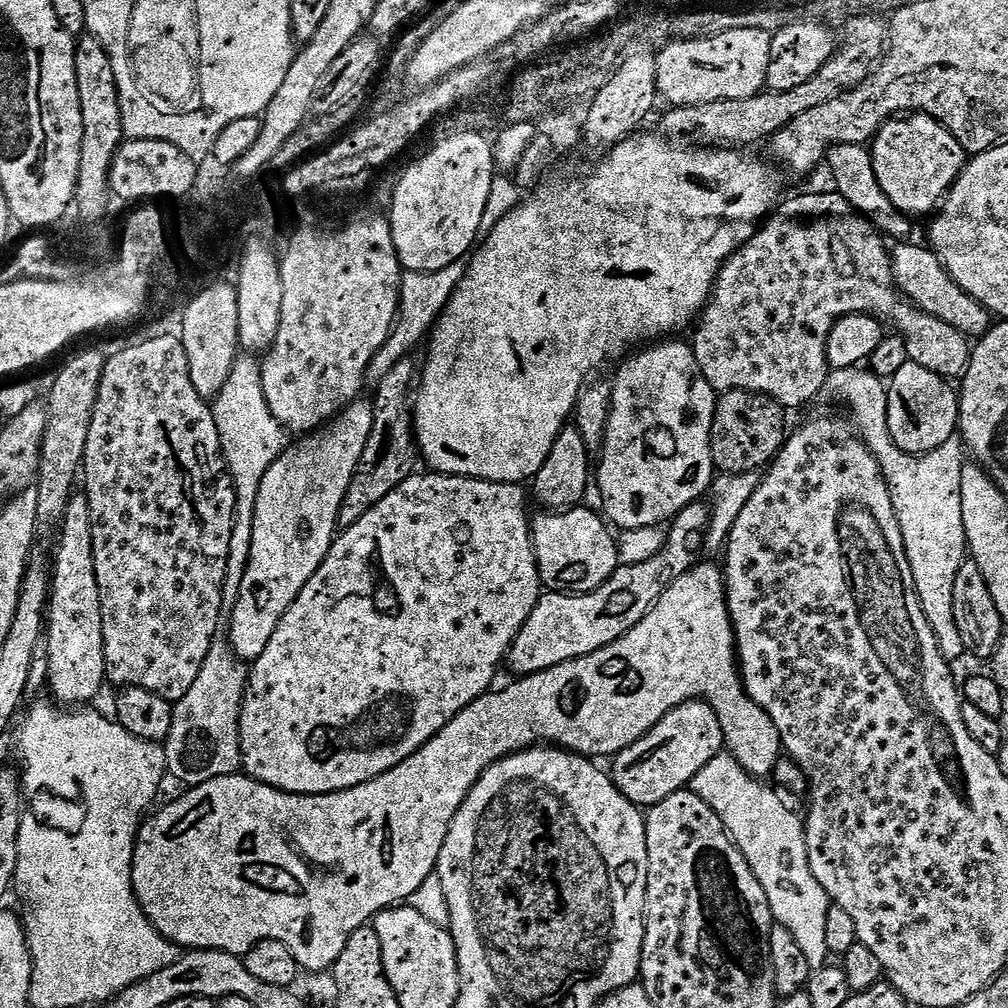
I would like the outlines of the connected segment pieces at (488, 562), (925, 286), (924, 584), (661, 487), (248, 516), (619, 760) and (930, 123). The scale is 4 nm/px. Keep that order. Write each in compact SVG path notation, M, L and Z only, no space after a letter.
M431 470L425 471L425 473L425 476L413 474L410 478L406 478L406 482L402 482L402 486L390 490L390 494L386 494L386 498L382 498L382 502L378 502L378 506L366 510L366 514L362 514L362 518L358 518L358 522L354 522L354 526L343 529L337 535L332 542L332 549L326 554L322 566L318 566L314 578L310 578L310 582L306 582L306 586L302 586L302 594L298 594L298 598L290 606L290 610L286 610L282 622L278 622L278 630L274 630L274 638L270 642L270 646L266 646L266 650L262 650L262 654L257 660L251 661L248 684L244 687L244 704L240 708L240 758L243 771L258 783L303 796L334 794L362 786L364 782L370 782L374 778L386 774L388 770L394 770L394 766L406 762L406 758L410 758L419 748L426 746L426 742L430 742L438 735L455 716L462 714L462 710L466 710L466 706L470 706L470 702L474 702L479 696L486 695L495 685L492 683L495 682L496 675L500 672L500 664L502 668L508 652L512 649L512 643L518 638L524 623L530 618L534 606L542 595L540 571L536 565L536 555L532 545L532 521L530 511L528 512L530 496L523 483L507 484L506 482L475 480L469 476L443 476L442 473Z
M900 242L895 245L896 248L891 249L894 282L900 289L900 293L926 314L930 314L934 318L942 318L942 322L946 322L946 326L954 326L954 330L958 330L962 335L969 338L983 336L990 327L988 309L974 298L970 298L970 294L966 294L966 290L962 290L962 286L958 286L958 282L954 282L954 278L950 278L950 274L942 266L940 259L934 255L931 247L925 246L923 243L921 243L922 245L912 243Z
M868 366L831 369L828 374L826 396L845 404L852 411L850 419L855 424L856 431L882 470L884 481L890 490L890 498L894 502L894 514L902 530L902 542L906 546L906 558L914 574L918 602L922 606L922 614L926 614L926 622L930 622L930 630L934 630L938 650L949 662L962 659L966 656L966 649L962 642L962 634L958 634L958 626L954 623L954 577L964 565L968 552L968 539L962 522L962 470L966 463L966 445L963 439L959 435L952 436L945 444L938 446L938 450L926 452L922 456L915 456L912 452L902 450L890 434L888 384L878 379Z
M679 339L656 342L629 355L617 367L621 368L616 372L616 380L611 381L612 409L594 472L594 484L600 487L603 515L620 530L667 525L676 519L678 513L686 510L686 506L697 503L703 497L700 495L703 492L705 495L712 487L712 423L718 394L710 382L706 382L692 353L691 343L679 344L676 340Z
M252 358L237 359L230 370L230 378L226 378L226 386L217 394L212 404L214 422L218 426L220 445L224 451L224 463L236 485L236 525L230 538L230 558L228 559L228 574L224 583L224 597L222 598L222 613L231 614L238 602L238 594L242 590L242 578L246 574L246 566L250 562L250 538L254 534L254 502L258 498L258 486L262 478L266 478L266 470L274 466L276 459L281 456L286 447L286 433L284 427L270 414L266 406L266 394L262 390L260 364Z
M692 700L666 714L666 718L655 724L641 740L634 742L634 746L617 754L611 761L610 775L625 798L647 810L662 802L662 798L685 791L698 770L724 751L718 714L714 714L712 707L703 700Z
M904 114L882 125L870 149L878 185L908 218L935 213L966 163L958 138L934 118L919 114Z

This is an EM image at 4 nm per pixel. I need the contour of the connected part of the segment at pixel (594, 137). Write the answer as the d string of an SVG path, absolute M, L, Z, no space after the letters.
M642 55L626 57L614 78L602 90L598 90L598 98L594 98L594 106L590 106L590 114L584 123L583 147L592 152L607 154L615 144L620 144L630 136L637 135L640 123L648 116L648 111L658 101L656 90L656 56Z

